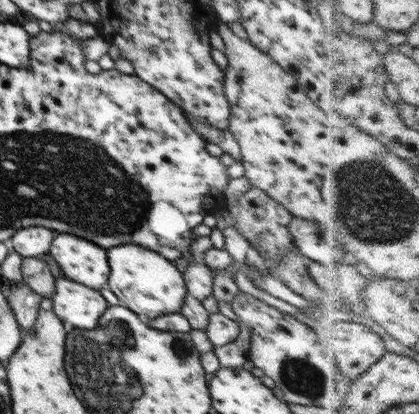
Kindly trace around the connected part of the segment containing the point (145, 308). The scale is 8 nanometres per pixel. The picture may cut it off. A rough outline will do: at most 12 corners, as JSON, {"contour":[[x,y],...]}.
{"contour":[[136,245],[112,247],[108,285],[148,321],[181,311],[185,279]]}

